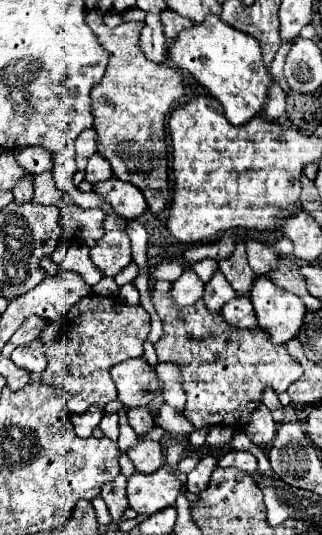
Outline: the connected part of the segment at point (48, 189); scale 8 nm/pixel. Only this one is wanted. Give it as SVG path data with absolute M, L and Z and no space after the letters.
M44 171L44 173L40 173L40 175L36 175L34 178L34 196L32 197L34 203L57 206L58 201L70 199L66 193L62 193L56 187L52 171Z

